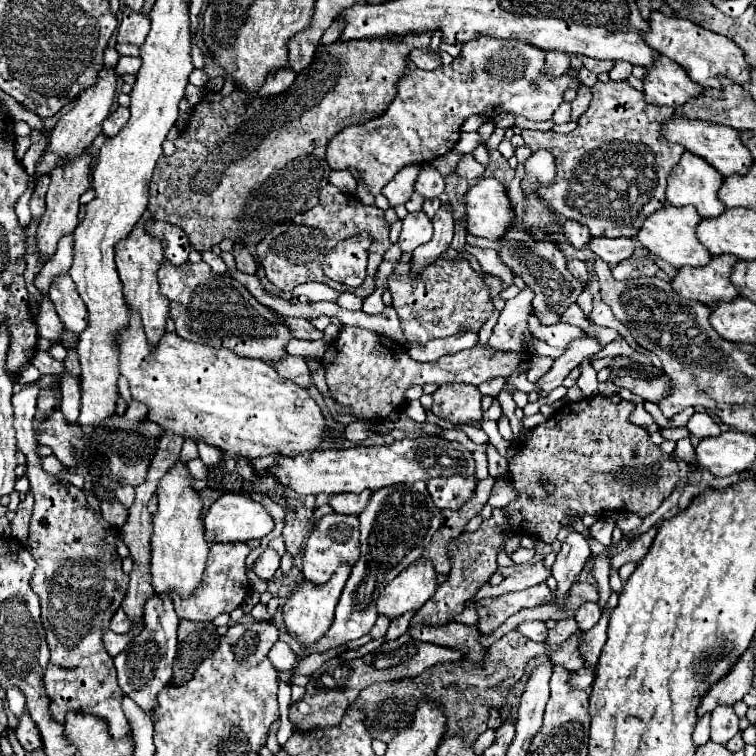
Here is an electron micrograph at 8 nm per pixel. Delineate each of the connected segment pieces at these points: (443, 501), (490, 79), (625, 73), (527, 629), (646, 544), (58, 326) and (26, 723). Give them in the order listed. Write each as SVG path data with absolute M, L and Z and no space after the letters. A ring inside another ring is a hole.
M439 477L427 481L427 491L441 509L461 509L461 505L473 497L475 477Z
M473 39L471 43L463 43L461 55L453 59L451 65L441 65L433 71L413 69L399 79L399 93L387 107L387 111L375 119L369 119L361 125L345 127L337 133L327 145L327 163L331 169L355 169L357 181L367 187L371 195L379 195L381 189L395 177L395 171L401 171L407 165L423 165L433 159L445 155L455 147L461 135L463 121L473 115L497 117L505 111L523 115L531 121L547 121L555 113L555 109L563 103L563 91L575 89L579 79L561 75L555 81L547 81L541 77L545 51L537 47L527 47L525 43L511 43L503 39ZM531 81L537 81L533 89Z
M615 61L613 65L613 71L609 71L609 77L611 79L627 79L631 75L631 63L627 61Z
M525 621L525 623L519 623L517 631L523 633L525 637L533 639L533 641L539 641L539 643L543 643L547 639L547 627L545 627L543 621Z
M653 527L651 531L639 535L627 549L623 549L621 553L613 553L613 557L611 557L611 565L619 569L621 565L625 565L625 563L629 563L629 561L639 563L639 561L647 555L647 551L649 551L649 547L651 547L655 535L657 535L657 527Z
M41 293L41 303L39 303L39 317L37 317L37 329L39 329L39 337L43 339L49 339L53 343L61 343L63 345L63 339L61 335L65 333L65 327L63 323L59 321L59 315L55 311L55 307L51 305L51 299L49 295L43 295Z
M27 713L19 721L19 727L15 729L15 737L17 737L17 741L27 751L35 751L35 749L41 747L41 743L39 743L39 731L35 731L35 725L31 723L31 719L29 719Z

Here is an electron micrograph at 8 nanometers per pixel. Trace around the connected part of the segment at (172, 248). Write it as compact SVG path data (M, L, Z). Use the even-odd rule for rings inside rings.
M149 221L145 225L145 229L149 231L149 235L155 235L161 239L167 261L171 261L175 265L183 265L187 261L191 245L181 227L169 225L165 221Z

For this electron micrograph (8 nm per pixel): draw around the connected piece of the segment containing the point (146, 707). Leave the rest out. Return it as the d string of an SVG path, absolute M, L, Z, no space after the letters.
M153 595L145 603L145 629L115 657L121 691L129 695L149 717L151 707L155 707L155 695L173 677L173 659L177 655L177 627L179 617L173 609L173 601Z

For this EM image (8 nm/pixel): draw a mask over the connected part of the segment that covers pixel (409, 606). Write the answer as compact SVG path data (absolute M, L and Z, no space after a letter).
M419 559L419 563L413 563L399 573L377 599L377 613L379 617L387 617L389 621L395 621L407 611L419 611L425 601L435 593L437 581L435 581L435 569L429 561Z

